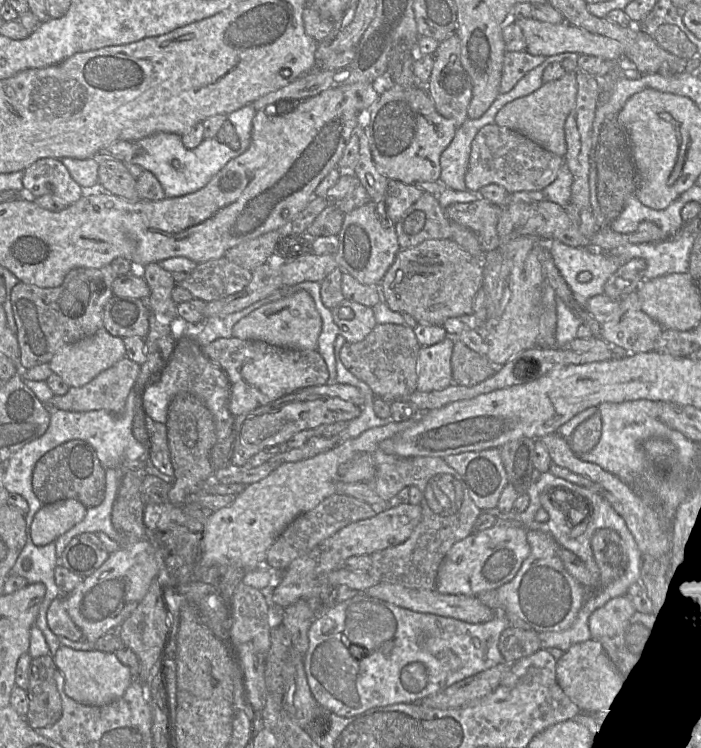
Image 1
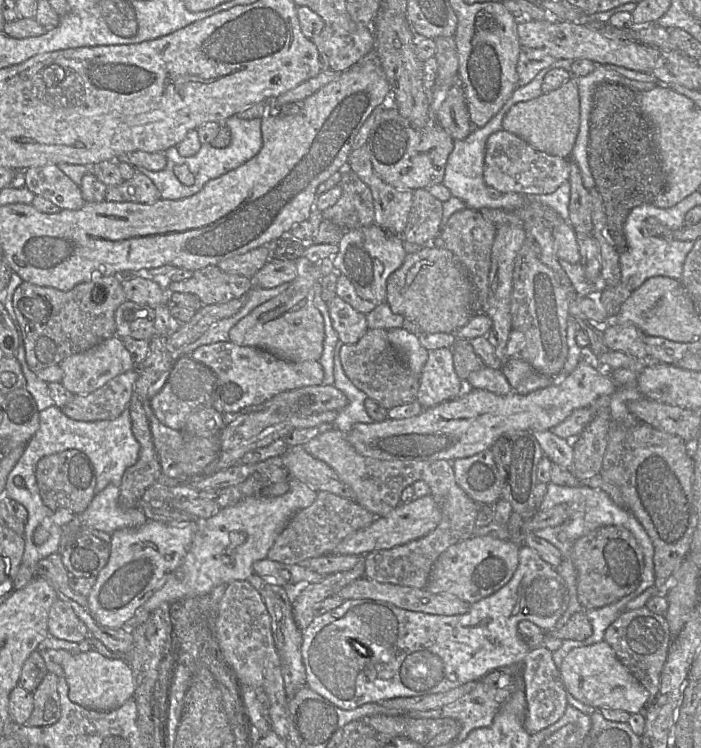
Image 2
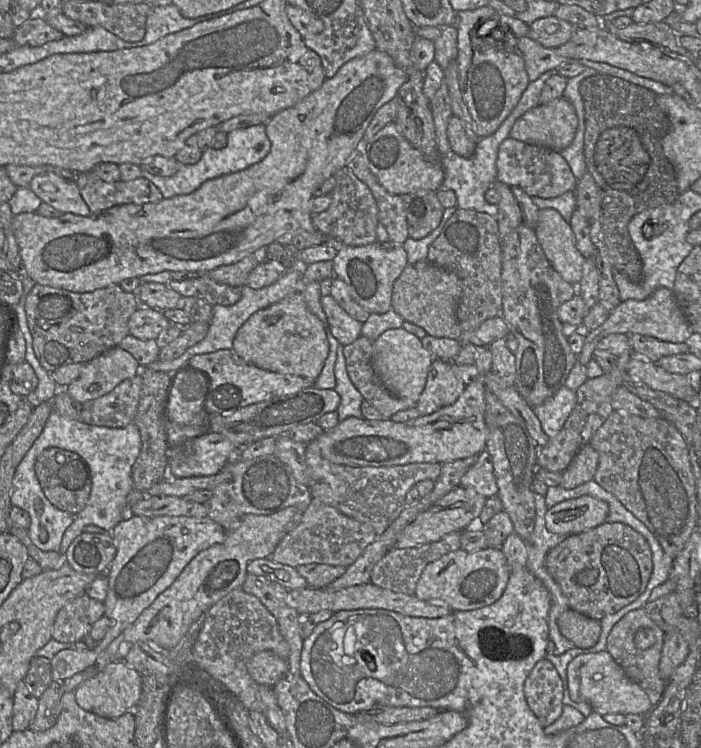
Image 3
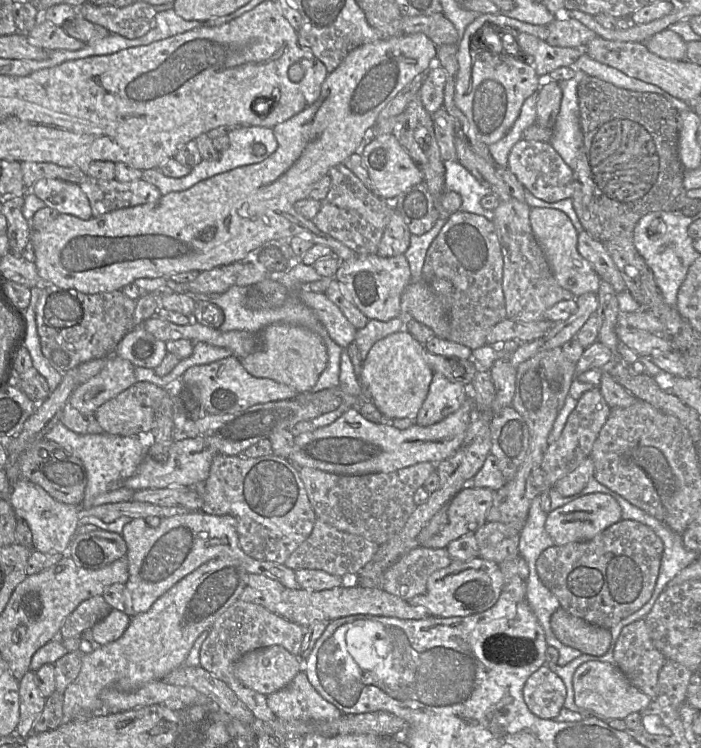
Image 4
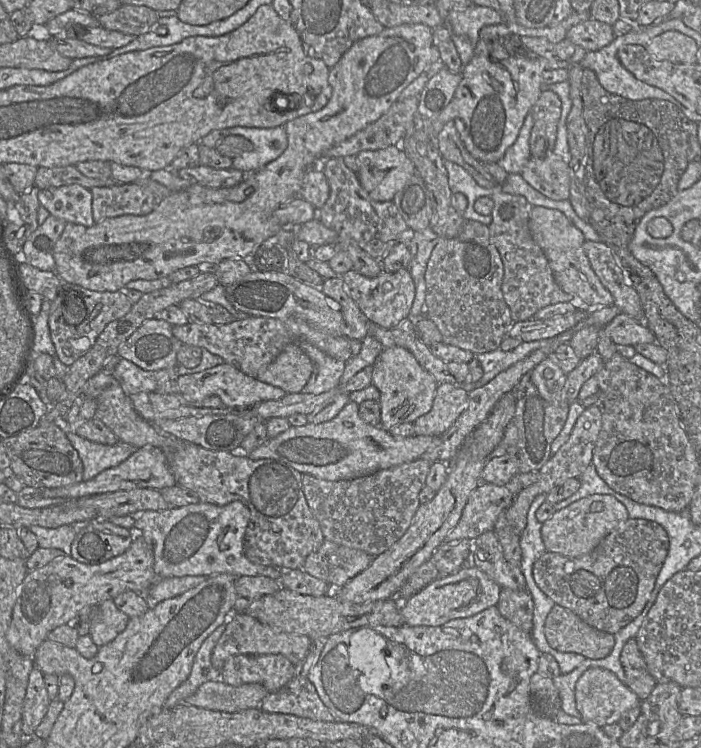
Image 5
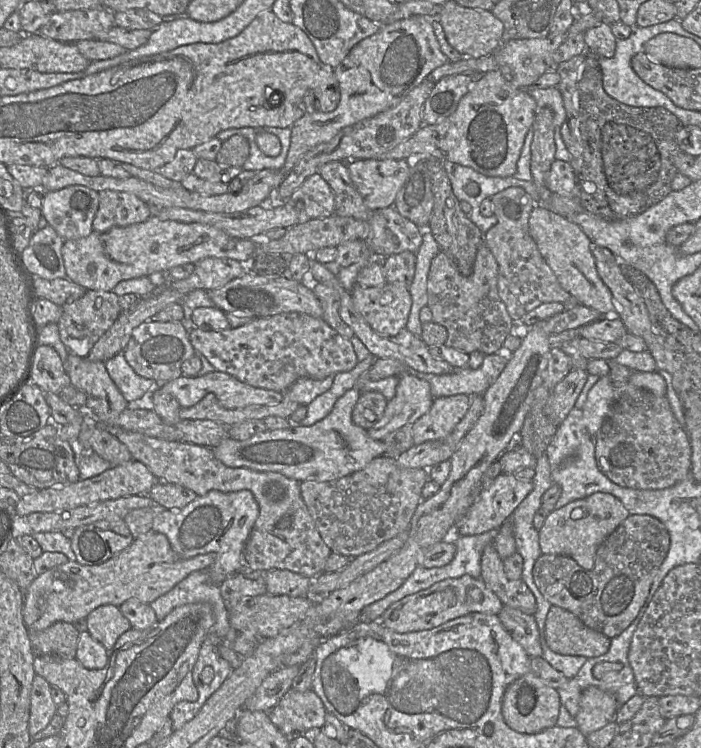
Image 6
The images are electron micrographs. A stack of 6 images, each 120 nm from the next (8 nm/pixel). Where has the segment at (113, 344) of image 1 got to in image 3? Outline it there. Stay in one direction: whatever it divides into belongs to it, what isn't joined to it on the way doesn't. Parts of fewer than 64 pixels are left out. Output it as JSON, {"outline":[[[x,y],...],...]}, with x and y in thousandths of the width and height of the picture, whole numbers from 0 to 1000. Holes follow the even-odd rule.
{"outline":[[[171,463],[161,464],[120,487],[113,504],[96,515],[94,524],[116,540],[160,523],[174,509],[195,500],[195,481]]]}

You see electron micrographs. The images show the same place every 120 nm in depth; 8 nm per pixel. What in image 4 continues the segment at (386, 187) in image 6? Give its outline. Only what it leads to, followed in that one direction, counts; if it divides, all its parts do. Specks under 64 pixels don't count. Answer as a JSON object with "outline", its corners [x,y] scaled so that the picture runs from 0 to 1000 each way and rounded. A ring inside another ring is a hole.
{"outline":[[[562,179],[526,184],[515,197],[516,218],[525,230],[531,257],[541,265],[561,270],[582,251],[605,242],[603,233]]]}

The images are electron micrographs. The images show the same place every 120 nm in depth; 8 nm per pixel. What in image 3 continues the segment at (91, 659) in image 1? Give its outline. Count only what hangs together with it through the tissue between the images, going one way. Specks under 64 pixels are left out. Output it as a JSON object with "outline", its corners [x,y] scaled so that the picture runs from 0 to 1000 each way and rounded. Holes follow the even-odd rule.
{"outline":[[[175,882],[151,888],[133,905],[118,910],[106,924],[110,941],[120,949],[148,960],[168,960],[190,951],[201,928],[203,902]]]}

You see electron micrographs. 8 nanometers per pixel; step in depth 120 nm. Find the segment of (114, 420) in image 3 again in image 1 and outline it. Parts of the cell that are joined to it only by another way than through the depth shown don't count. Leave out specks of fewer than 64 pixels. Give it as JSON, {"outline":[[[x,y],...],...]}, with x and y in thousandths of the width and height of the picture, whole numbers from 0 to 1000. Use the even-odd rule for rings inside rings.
{"outline":[[[181,477],[174,479],[157,492],[141,499],[134,507],[117,517],[100,517],[93,528],[77,528],[67,543],[77,543],[86,548],[103,551],[124,551],[148,548],[157,553],[174,553],[181,532],[193,517],[200,500],[200,488]]]}

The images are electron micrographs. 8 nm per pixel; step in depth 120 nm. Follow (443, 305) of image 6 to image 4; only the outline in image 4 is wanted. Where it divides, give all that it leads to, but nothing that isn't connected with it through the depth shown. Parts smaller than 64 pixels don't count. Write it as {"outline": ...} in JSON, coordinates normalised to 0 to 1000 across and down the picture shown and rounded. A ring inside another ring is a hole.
{"outline":[[[670,283],[643,285],[609,334],[602,362],[603,374],[611,378],[635,373],[645,380],[642,444],[636,453],[673,468],[692,463],[700,440],[723,426],[716,386],[718,342],[705,298]]]}

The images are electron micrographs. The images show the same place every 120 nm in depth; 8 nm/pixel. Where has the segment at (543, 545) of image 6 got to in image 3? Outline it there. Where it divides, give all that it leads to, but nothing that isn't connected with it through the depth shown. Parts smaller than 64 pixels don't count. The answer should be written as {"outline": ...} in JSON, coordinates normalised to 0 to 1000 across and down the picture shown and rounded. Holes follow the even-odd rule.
{"outline":[[[842,662],[805,668],[777,687],[782,710],[800,715],[819,715],[852,705],[864,697],[866,671]]]}

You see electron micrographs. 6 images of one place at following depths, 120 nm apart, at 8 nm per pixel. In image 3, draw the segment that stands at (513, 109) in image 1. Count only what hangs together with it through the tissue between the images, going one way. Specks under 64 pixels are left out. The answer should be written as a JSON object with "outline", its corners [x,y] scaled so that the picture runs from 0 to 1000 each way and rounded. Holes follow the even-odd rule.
{"outline":[[[803,128],[748,151],[733,164],[728,183],[799,203],[816,191],[823,171],[820,146]]]}

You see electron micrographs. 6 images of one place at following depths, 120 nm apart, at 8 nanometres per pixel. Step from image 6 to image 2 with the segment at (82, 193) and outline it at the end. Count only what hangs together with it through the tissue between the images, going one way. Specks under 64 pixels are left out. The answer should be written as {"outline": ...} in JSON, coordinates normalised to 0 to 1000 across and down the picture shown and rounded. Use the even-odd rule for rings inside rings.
{"outline":[[[80,221],[40,225],[33,233],[37,251],[87,281],[114,281],[120,275],[116,250]]]}

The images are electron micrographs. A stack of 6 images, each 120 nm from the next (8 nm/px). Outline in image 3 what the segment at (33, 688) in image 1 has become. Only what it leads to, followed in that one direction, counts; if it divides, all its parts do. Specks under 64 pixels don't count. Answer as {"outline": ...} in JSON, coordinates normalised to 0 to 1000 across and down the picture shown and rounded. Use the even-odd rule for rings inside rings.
{"outline":[[[74,909],[68,920],[54,932],[54,948],[41,975],[63,977],[78,969],[88,948],[90,925],[88,916]]]}

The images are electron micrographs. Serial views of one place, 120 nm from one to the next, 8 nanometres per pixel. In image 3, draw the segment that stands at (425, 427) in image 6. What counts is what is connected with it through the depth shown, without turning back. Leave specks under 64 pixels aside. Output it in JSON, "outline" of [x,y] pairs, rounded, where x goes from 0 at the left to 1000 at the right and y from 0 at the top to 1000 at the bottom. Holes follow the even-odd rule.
{"outline":[[[619,479],[606,517],[593,540],[599,555],[612,555],[646,540],[663,516],[659,508],[648,500],[643,483]]]}

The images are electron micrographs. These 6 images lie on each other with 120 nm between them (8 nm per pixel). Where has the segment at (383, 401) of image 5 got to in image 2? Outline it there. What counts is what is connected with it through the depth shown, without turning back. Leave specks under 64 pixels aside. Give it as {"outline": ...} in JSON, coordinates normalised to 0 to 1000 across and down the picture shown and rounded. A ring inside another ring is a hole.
{"outline":[[[562,439],[552,443],[553,453],[572,483],[592,501],[599,503],[611,480],[611,468],[598,457],[595,449],[576,439]]]}

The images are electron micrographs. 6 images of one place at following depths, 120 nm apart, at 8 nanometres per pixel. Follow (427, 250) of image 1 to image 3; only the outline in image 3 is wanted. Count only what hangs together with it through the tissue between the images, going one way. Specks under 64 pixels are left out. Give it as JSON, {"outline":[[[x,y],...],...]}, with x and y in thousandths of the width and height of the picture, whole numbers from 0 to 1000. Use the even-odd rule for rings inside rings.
{"outline":[[[606,346],[589,353],[582,352],[563,374],[558,408],[578,429],[603,439],[611,448],[656,455],[659,440],[652,425],[652,412],[658,393],[658,376],[646,364]]]}

